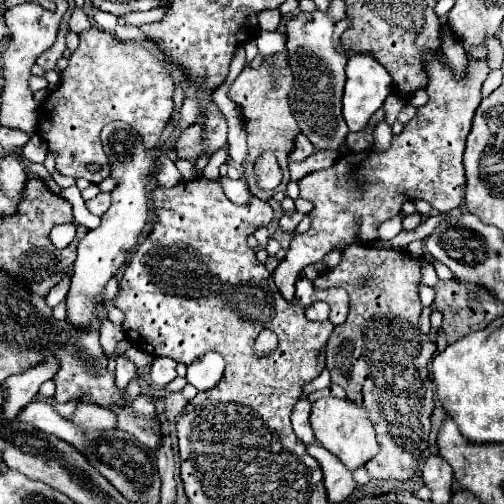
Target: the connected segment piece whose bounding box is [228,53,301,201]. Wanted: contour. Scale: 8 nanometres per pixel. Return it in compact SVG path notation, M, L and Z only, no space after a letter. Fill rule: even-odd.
M278 53L278 55L274 55L274 57L268 57L268 59L264 59L264 63L262 63L262 67L260 67L260 69L252 69L252 67L248 67L248 65L246 65L246 67L244 67L244 69L242 69L242 73L240 73L240 75L238 75L238 77L236 77L236 81L234 81L234 83L232 83L232 85L230 85L230 91L228 91L228 93L230 93L230 98L234 99L234 101L236 101L236 103L238 103L238 105L240 105L240 109L242 109L242 117L244 117L244 127L246 127L247 146L248 146L247 161L249 161L250 163L246 163L246 167L244 167L245 178L246 178L246 181L248 181L248 187L250 187L250 193L252 193L252 195L254 195L254 197L258 197L258 199L262 199L262 201L268 201L268 199L270 199L270 197L274 197L274 195L276 195L276 191L278 191L278 189L272 189L272 191L264 191L264 189L260 189L260 187L258 187L258 183L256 183L256 175L254 175L252 161L255 160L260 155L260 153L261 153L260 151L262 151L262 153L264 153L264 151L274 151L274 155L276 155L276 159L278 159L281 169L288 170L288 173L286 173L286 175L284 175L284 179L282 179L282 183L280 183L280 191L286 191L288 181L290 181L290 173L289 173L289 169L288 169L288 162L289 162L288 155L290 155L290 151L292 151L292 147L294 147L294 137L296 137L296 135L298 135L298 133L301 133L301 130L298 129L298 123L296 123L296 119L294 119L294 117L292 117L292 113L290 113L291 109L290 109L290 106L288 105L289 104L288 96L289 96L290 89L292 89L292 73L290 73L290 71L288 71L288 63L286 63L286 55L284 55L284 53ZM270 61L272 61L272 63L278 63L278 65L276 65L276 73L278 73L278 77L276 77L276 79L272 79L272 73L270 73L270 71L268 71L268 63L270 63Z

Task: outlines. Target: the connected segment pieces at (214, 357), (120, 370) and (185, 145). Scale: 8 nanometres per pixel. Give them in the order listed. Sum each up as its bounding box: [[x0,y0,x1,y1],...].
[[186,353,226,391],[116,355,137,389],[176,123,206,161]]

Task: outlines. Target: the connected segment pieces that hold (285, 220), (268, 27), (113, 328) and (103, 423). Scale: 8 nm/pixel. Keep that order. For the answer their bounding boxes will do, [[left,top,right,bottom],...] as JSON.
[[280,211,302,233],[256,10,282,31],[100,319,126,359],[72,403,118,431]]

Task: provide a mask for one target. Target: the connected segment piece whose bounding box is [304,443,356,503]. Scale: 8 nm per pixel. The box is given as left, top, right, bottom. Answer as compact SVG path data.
M308 443L304 447L306 447L308 455L312 455L318 461L318 465L322 467L328 499L332 503L342 503L356 487L356 483L352 479L352 471L346 469L344 463L340 463L340 459L336 455L332 455L318 443Z

